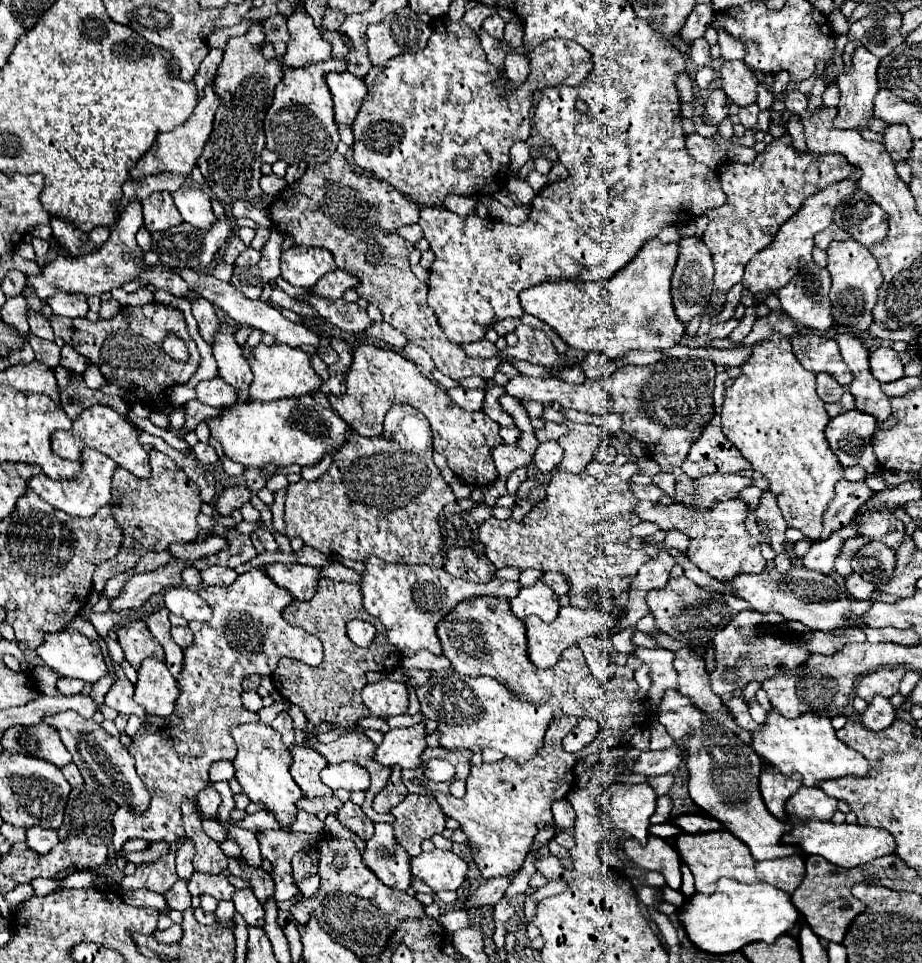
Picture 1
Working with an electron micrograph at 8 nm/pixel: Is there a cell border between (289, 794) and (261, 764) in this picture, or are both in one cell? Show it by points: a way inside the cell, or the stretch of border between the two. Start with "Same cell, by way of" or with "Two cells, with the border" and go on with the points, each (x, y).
Same cell, by way of (288, 795)

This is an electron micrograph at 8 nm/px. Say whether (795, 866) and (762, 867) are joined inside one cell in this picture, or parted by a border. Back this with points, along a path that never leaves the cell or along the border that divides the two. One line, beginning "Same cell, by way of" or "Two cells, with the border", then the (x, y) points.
Same cell, by way of (779, 864)

